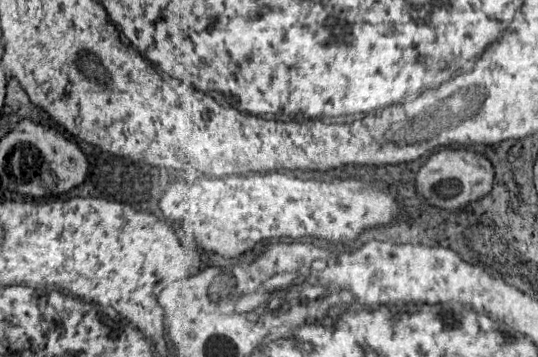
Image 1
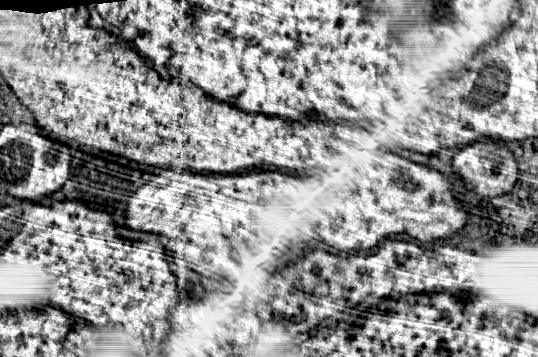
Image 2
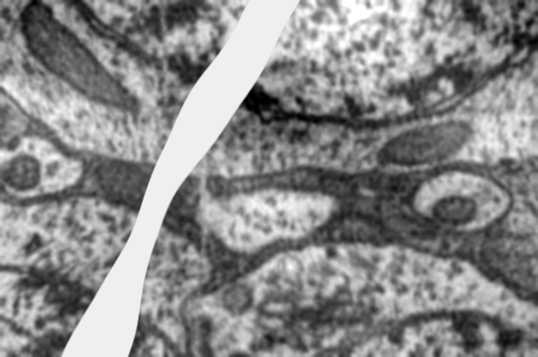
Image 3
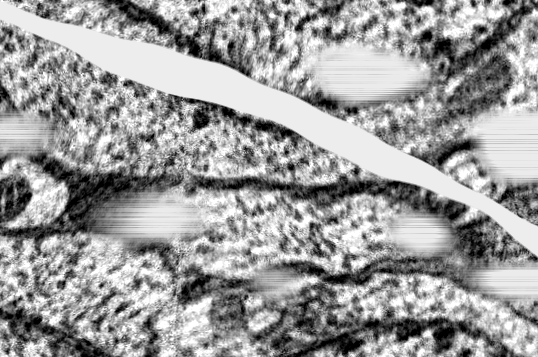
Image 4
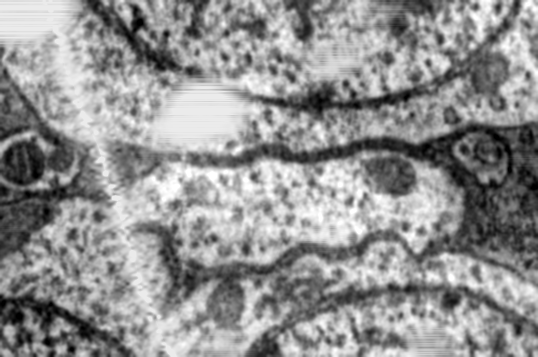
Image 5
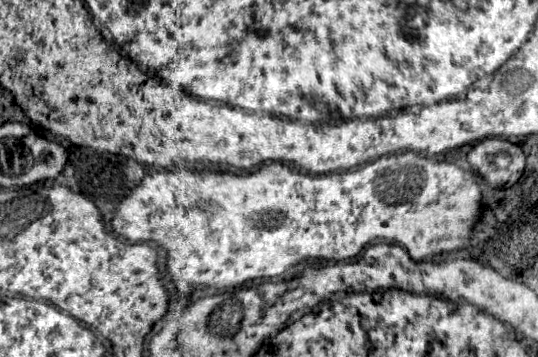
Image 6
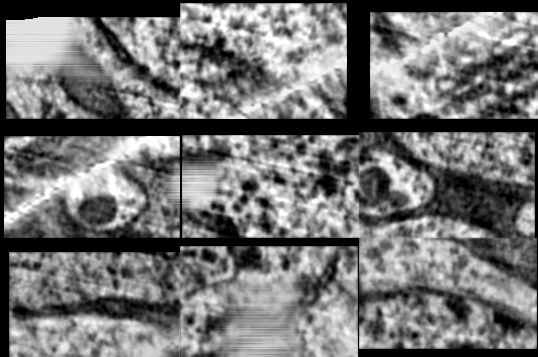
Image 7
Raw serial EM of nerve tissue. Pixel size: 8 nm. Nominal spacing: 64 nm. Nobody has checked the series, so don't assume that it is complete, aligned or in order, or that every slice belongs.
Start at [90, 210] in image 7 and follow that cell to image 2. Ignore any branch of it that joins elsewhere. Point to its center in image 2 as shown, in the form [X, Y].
[488, 170]

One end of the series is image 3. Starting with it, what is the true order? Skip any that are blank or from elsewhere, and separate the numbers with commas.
3, 7, 1, 4, 2, 5, 6

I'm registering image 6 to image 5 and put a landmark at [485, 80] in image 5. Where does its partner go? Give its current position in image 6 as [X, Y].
[504, 95]

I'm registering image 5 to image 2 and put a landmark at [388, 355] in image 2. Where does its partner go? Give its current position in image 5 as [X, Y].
[376, 347]

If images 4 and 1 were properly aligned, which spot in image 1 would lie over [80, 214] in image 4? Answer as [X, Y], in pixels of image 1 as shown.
[95, 180]

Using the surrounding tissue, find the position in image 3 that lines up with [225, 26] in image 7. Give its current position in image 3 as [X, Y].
[57, 251]

